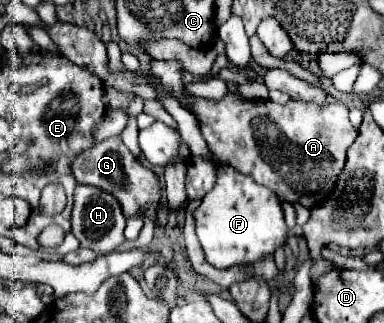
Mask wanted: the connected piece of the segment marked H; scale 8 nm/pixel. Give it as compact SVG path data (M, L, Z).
M88 184L76 186L74 208L72 208L72 234L80 240L82 248L112 252L116 246L124 242L124 228L126 228L126 218L122 214L122 206L112 194Z

